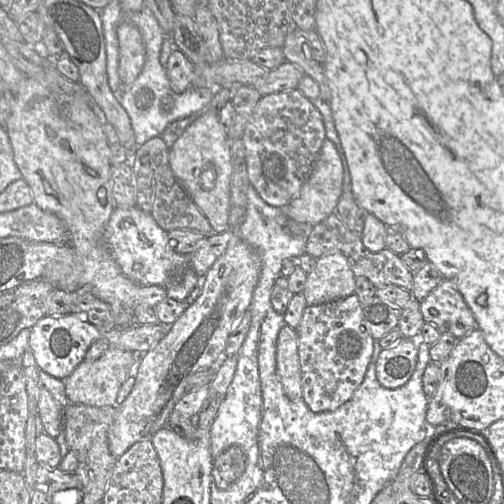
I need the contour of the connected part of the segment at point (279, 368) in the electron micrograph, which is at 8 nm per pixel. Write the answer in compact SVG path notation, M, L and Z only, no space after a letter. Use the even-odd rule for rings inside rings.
M285 325L279 331L276 346L276 373L285 395L291 401L302 398L301 370L296 331Z

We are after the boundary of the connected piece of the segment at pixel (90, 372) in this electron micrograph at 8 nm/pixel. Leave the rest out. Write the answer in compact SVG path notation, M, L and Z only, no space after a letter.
M111 346L96 360L84 360L64 382L65 392L72 404L103 407L115 404L117 393L130 375L137 356L132 351Z

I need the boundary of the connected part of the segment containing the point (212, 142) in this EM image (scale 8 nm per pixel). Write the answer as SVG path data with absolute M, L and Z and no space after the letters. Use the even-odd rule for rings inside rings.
M206 110L194 117L169 148L169 166L180 185L209 221L212 232L230 230L230 183L232 175L229 139L219 123L218 110Z

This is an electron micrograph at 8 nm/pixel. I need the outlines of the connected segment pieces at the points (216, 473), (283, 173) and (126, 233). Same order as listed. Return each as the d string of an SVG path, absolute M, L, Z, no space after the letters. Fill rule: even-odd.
M231 445L213 458L211 479L221 490L228 489L246 468L246 454L238 445Z
M299 90L261 96L242 136L250 185L267 204L283 208L309 178L325 139L320 112Z
M117 206L114 209L105 226L103 242L122 272L140 286L160 286L166 291L167 298L180 302L183 302L196 287L200 287L201 278L192 268L188 255L176 252L169 244L167 232L138 206Z

